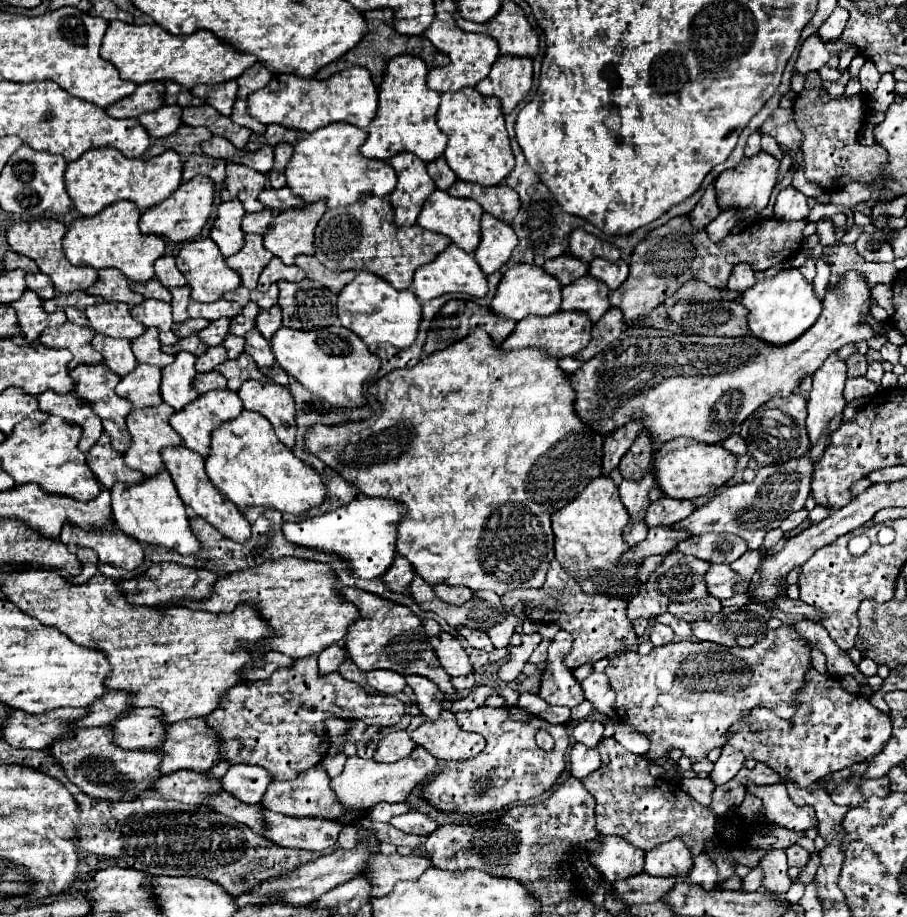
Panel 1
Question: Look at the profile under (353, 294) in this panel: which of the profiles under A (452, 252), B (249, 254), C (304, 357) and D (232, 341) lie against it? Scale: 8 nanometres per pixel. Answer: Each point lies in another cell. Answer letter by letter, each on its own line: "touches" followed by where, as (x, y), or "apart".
A: touches (415, 295)
B: apart
C: touches (359, 337)
D: apart

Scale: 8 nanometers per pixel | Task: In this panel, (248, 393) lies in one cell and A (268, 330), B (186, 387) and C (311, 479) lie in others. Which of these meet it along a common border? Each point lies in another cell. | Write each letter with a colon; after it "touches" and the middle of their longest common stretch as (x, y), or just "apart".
A: apart
B: apart
C: touches (271, 426)

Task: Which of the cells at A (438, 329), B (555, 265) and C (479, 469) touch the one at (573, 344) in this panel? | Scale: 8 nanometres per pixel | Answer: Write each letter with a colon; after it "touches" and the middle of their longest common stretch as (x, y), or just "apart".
A: touches (509, 334)
B: apart
C: touches (530, 347)

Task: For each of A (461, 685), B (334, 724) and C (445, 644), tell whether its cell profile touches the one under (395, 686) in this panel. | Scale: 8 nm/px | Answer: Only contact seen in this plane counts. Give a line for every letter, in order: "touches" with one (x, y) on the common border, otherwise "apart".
A: apart
B: apart
C: apart

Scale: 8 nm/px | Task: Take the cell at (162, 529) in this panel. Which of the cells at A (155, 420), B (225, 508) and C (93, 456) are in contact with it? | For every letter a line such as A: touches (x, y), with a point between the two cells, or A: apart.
A: touches (154, 475)
B: touches (176, 489)
C: touches (127, 483)

